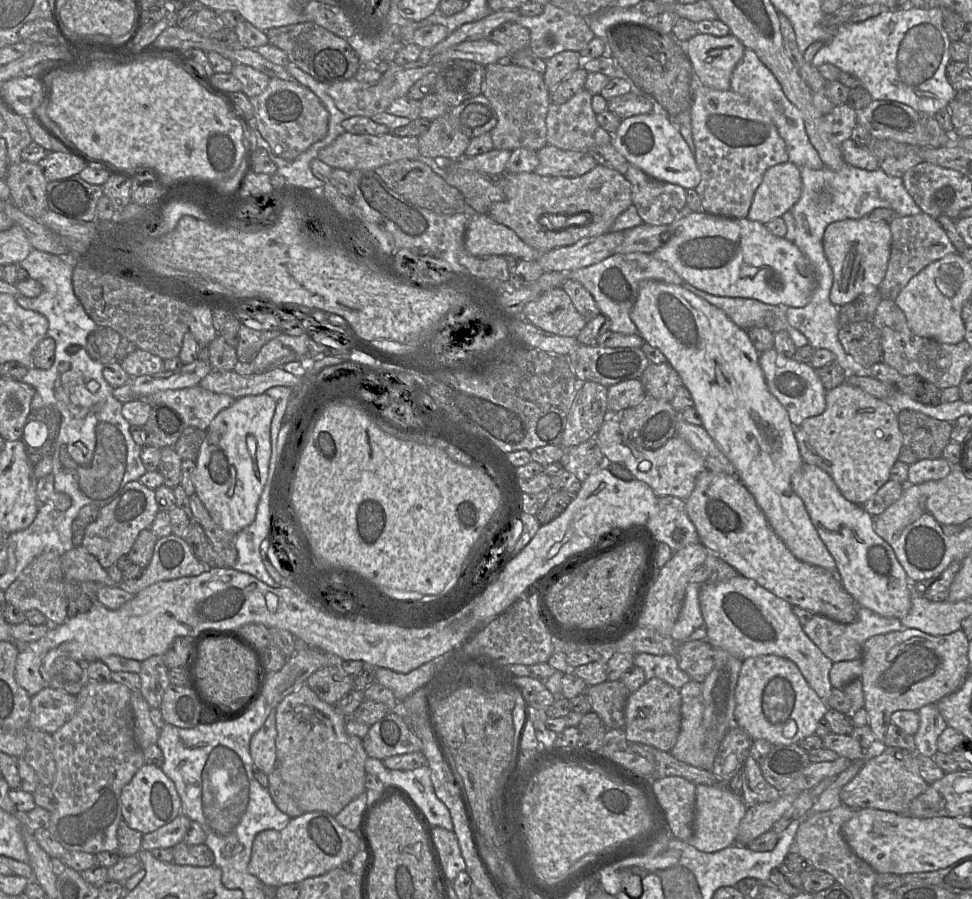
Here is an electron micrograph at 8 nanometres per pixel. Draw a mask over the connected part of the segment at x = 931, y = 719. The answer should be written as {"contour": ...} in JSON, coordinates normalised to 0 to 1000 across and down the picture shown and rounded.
{"contour":[[[964,782],[950,785],[944,791],[945,810],[940,818],[942,838],[960,842],[964,834],[964,822],[974,809],[974,805],[967,794]]]}

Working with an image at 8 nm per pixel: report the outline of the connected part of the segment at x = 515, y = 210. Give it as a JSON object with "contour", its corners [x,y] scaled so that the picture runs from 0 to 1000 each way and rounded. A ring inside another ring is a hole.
{"contour":[[[615,182],[608,190],[595,197],[568,197],[557,196],[550,191],[519,192],[520,222],[507,226],[502,234],[502,239],[510,247],[527,255],[541,271],[557,281],[565,280],[569,277],[586,274],[600,265],[617,263],[630,256],[630,251],[635,241],[650,228],[649,204],[633,188]],[[609,240],[609,246],[613,242],[612,255],[618,258],[611,261],[586,260],[590,258],[590,247],[583,249],[578,255],[571,257],[571,250],[579,246],[592,246],[593,241]]]}

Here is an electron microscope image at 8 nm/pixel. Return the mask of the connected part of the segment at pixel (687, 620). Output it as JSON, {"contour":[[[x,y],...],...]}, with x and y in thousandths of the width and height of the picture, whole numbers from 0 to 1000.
{"contour":[[[708,648],[703,674],[689,707],[695,714],[704,714],[725,692],[719,671],[719,659],[722,650]]]}

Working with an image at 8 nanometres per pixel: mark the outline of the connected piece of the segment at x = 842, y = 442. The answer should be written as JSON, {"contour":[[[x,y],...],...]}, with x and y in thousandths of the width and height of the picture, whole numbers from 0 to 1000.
{"contour":[[[870,424],[850,436],[849,457],[830,465],[818,475],[818,487],[827,515],[836,516],[851,525],[865,549],[880,562],[888,562],[916,534],[916,523],[924,513],[928,496],[923,459],[910,447]]]}

